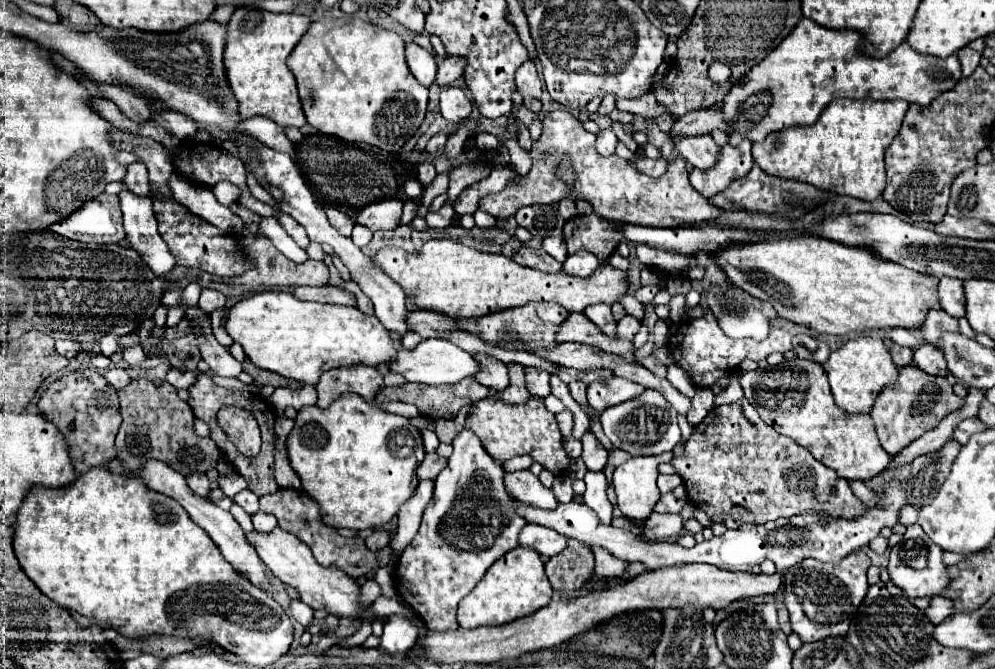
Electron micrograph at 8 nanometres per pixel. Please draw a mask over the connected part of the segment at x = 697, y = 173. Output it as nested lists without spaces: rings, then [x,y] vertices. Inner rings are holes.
[[[742,141],[736,147],[726,143],[720,149],[720,157],[716,159],[716,165],[712,165],[712,169],[694,169],[690,173],[690,183],[694,185],[694,189],[704,197],[712,197],[724,191],[732,181],[742,179],[754,165],[750,147],[750,141]]]

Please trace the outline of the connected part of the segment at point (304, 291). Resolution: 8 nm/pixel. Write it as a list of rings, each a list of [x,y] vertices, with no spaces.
[[[296,287],[292,291],[294,297],[304,301],[318,301],[318,303],[338,303],[338,305],[356,305],[352,293],[344,293],[336,287]]]

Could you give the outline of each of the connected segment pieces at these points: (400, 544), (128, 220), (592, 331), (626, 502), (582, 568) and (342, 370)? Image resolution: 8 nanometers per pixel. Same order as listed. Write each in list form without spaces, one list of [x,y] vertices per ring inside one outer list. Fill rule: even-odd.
[[[420,481],[420,485],[416,487],[416,493],[412,495],[410,501],[406,501],[400,511],[398,511],[398,529],[396,535],[392,537],[390,545],[394,549],[392,555],[392,565],[398,559],[398,555],[404,551],[404,547],[414,539],[422,513],[428,505],[428,501],[432,499],[432,481]]]
[[[122,185],[118,197],[124,213],[124,231],[130,247],[142,253],[146,265],[154,273],[168,273],[172,265],[176,265],[176,261],[156,229],[158,221],[152,213],[152,199],[136,197],[132,191],[128,191],[126,185]]]
[[[570,313],[564,321],[564,325],[560,325],[560,329],[556,331],[556,341],[558,343],[566,343],[566,341],[574,341],[574,343],[586,343],[586,345],[596,345],[606,353],[616,353],[622,355],[626,353],[626,341],[622,339],[608,339],[606,335],[602,335],[598,331],[596,325],[592,325],[592,321],[588,321],[588,317],[584,317],[582,313]]]
[[[672,452],[666,455],[663,453],[662,457],[640,455],[640,457],[630,457],[626,463],[614,469],[618,509],[622,511],[624,517],[644,521],[652,513],[656,501],[660,499],[660,491],[656,487],[656,477],[658,477],[656,467],[658,463],[669,463],[672,458]]]
[[[568,539],[564,553],[550,557],[544,567],[552,589],[574,595],[594,575],[594,555],[588,545]]]
[[[350,365],[338,367],[322,373],[316,393],[318,393],[318,407],[328,407],[338,395],[352,391],[364,399],[374,399],[374,395],[384,387],[382,375],[376,367],[368,365]]]

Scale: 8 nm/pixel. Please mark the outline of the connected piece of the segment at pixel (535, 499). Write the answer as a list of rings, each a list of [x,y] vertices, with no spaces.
[[[514,471],[504,477],[508,493],[518,499],[520,503],[552,511],[560,505],[560,501],[554,497],[552,489],[546,489],[536,475],[530,471]]]

